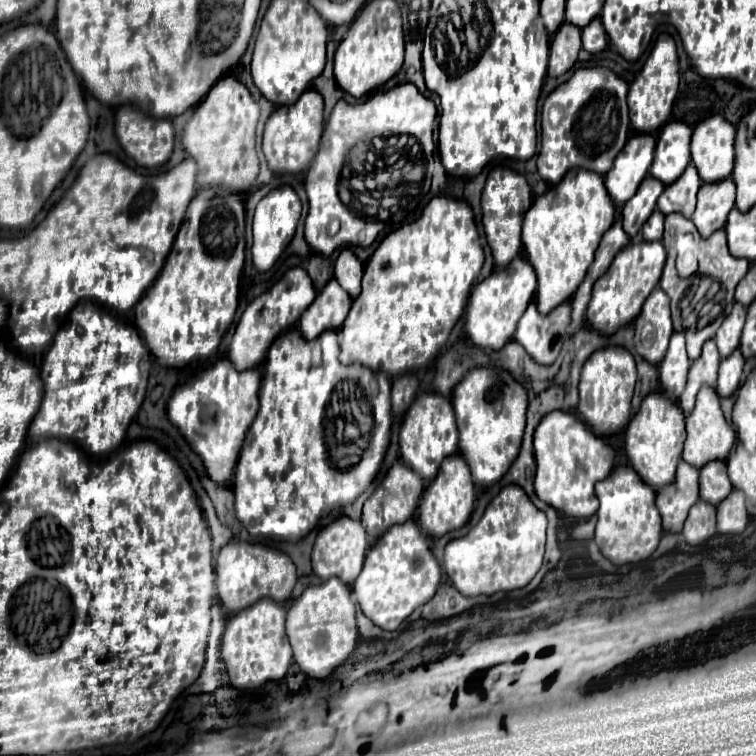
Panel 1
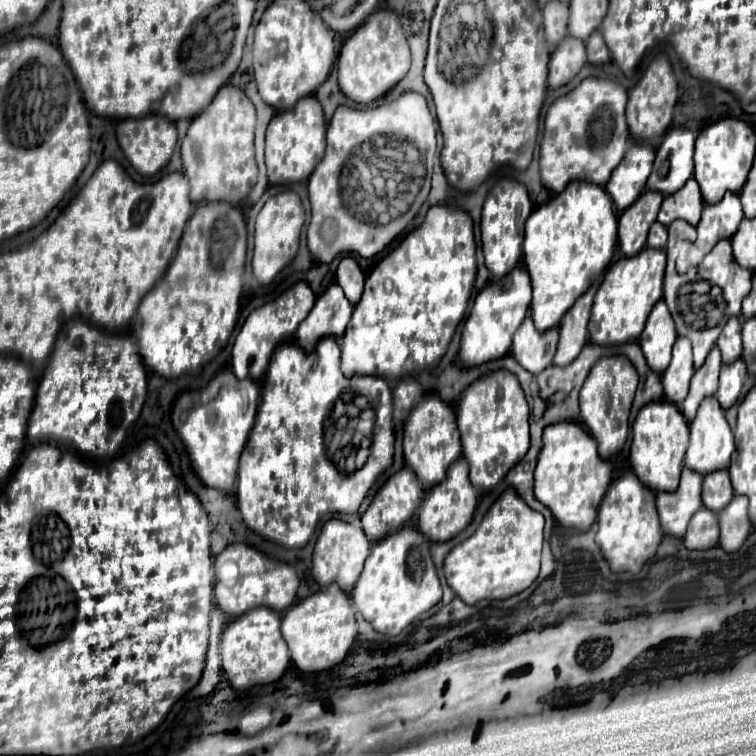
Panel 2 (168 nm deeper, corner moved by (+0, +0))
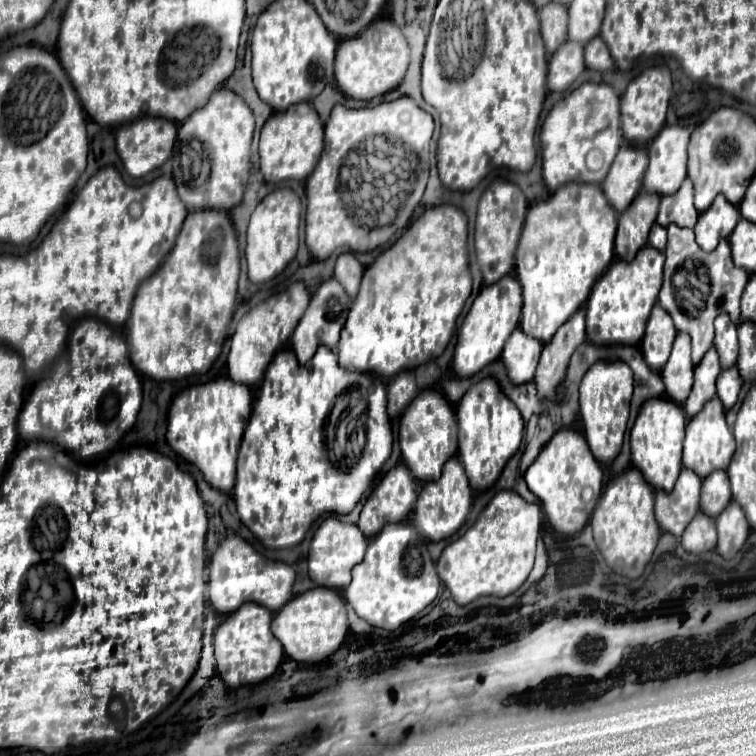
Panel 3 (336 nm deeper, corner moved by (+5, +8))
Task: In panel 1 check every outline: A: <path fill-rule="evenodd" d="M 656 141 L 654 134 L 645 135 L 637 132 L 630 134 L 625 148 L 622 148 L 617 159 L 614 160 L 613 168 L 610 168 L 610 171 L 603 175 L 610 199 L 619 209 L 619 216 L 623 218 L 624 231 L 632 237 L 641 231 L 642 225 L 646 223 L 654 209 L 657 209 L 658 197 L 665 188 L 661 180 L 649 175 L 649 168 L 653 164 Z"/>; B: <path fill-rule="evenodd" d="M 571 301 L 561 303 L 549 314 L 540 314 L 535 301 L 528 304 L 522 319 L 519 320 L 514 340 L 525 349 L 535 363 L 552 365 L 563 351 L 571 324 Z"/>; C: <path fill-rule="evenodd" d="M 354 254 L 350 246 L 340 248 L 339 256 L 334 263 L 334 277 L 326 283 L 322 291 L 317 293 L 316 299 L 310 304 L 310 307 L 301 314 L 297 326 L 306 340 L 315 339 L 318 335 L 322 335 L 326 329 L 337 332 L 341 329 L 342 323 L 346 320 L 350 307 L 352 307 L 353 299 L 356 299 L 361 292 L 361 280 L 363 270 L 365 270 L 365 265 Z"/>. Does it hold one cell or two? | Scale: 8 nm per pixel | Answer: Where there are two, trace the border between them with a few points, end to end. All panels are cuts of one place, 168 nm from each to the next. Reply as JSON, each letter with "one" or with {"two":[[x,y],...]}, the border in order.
{"A":{"two":[[648,174],[638,184],[633,196],[618,208]]},"B":"one","C":{"two":[[334,277],[343,288],[353,298]]}}

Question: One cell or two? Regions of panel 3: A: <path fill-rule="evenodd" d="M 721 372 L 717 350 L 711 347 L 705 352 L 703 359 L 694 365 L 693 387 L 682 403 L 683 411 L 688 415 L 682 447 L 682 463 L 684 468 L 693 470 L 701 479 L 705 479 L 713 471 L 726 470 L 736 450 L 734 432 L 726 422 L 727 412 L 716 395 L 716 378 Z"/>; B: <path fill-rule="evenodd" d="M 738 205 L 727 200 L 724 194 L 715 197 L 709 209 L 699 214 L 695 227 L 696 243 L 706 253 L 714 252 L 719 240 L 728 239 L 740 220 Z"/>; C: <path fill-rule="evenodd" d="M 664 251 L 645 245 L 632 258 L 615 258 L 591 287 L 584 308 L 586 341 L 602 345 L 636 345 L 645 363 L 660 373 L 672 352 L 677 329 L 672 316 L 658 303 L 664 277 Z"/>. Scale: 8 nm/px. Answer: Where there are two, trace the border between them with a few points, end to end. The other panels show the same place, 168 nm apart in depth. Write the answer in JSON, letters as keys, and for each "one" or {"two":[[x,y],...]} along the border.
{"A":{"two":[[715,395],[701,407],[688,419]]},"B":"one","C":{"two":[[657,303],[650,309],[645,321],[643,334],[637,345]]}}

